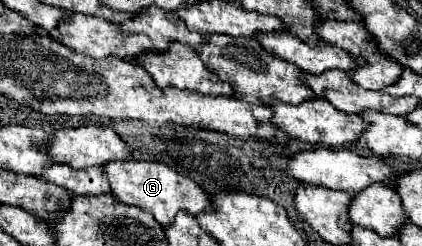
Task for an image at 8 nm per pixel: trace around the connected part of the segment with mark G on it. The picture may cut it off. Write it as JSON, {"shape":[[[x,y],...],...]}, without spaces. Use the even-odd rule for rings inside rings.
{"shape":[[[116,160],[116,162],[110,162],[106,168],[102,168],[102,172],[108,176],[112,194],[120,202],[148,210],[162,226],[172,224],[178,210],[186,210],[188,214],[196,216],[198,212],[204,212],[210,208],[210,196],[194,180],[174,172],[172,168],[168,168],[162,162]]]}

